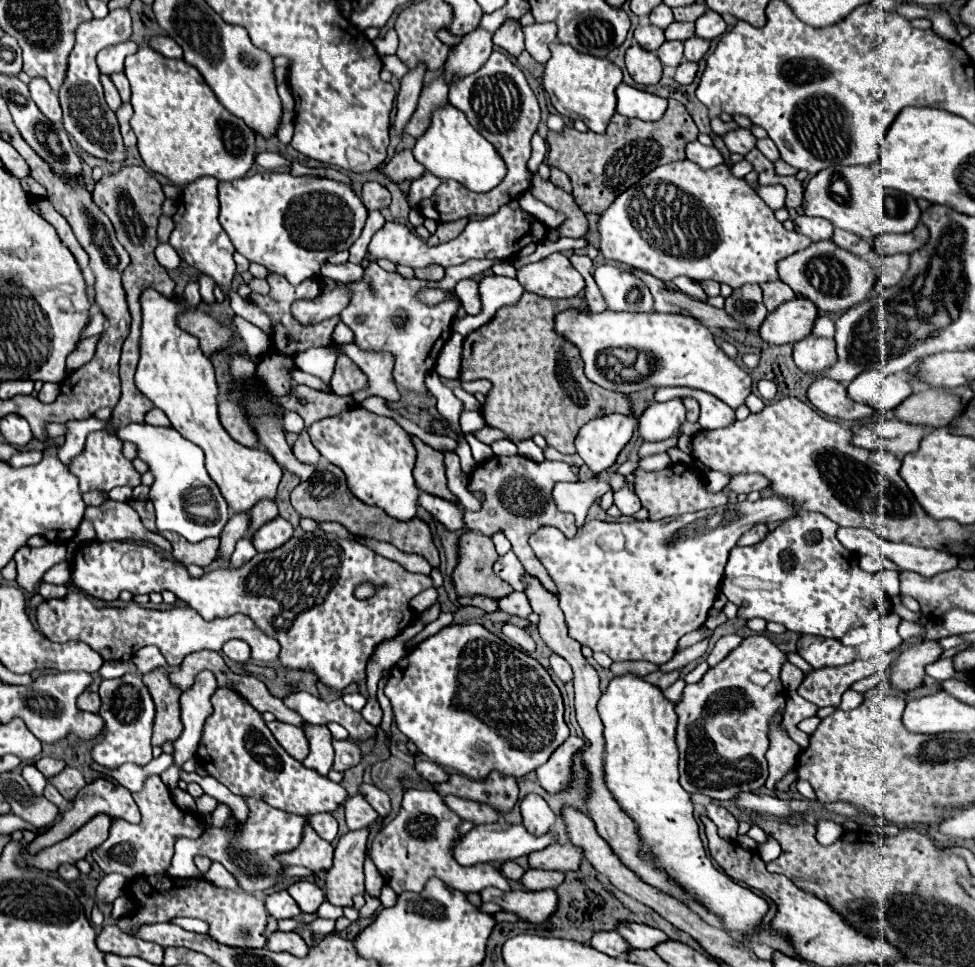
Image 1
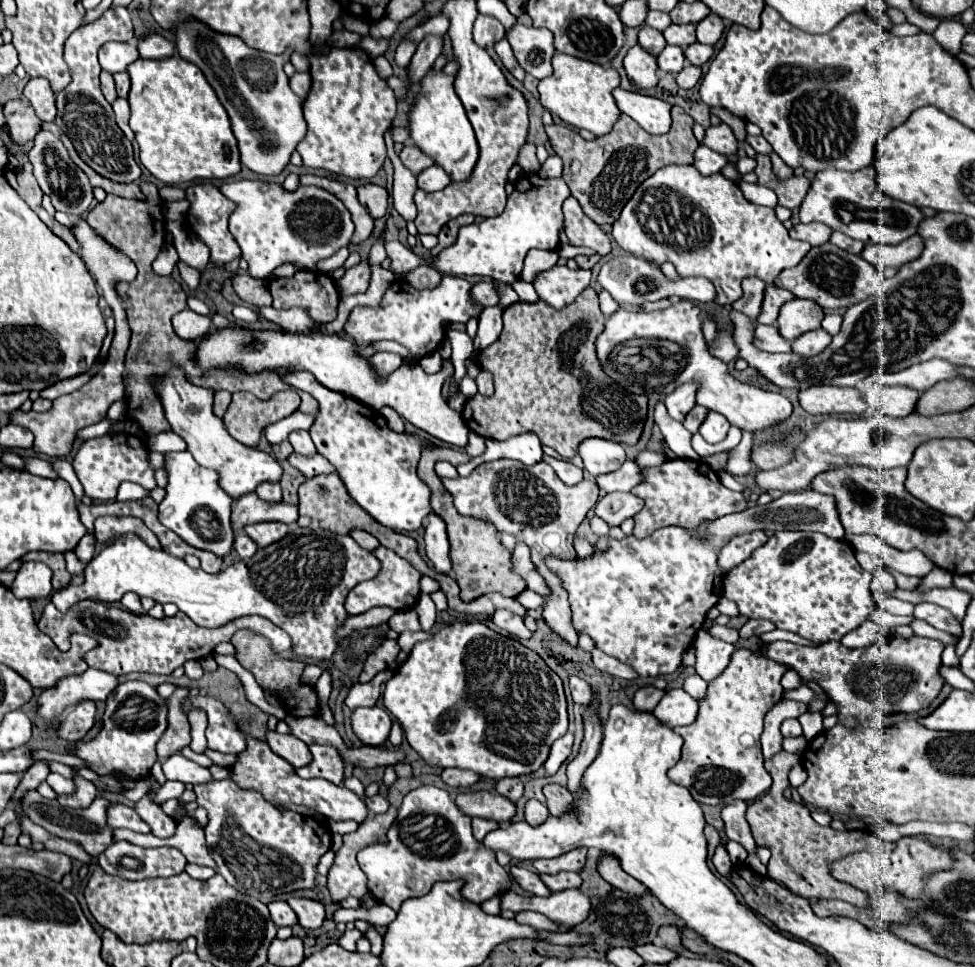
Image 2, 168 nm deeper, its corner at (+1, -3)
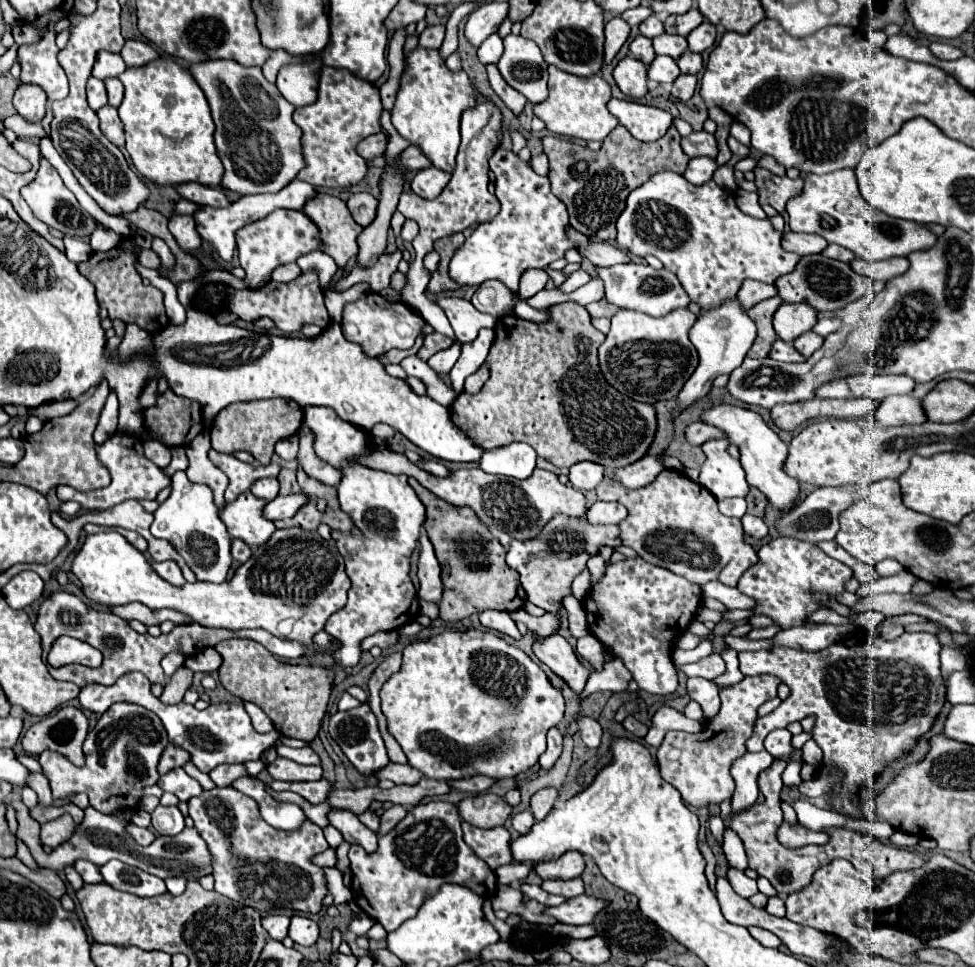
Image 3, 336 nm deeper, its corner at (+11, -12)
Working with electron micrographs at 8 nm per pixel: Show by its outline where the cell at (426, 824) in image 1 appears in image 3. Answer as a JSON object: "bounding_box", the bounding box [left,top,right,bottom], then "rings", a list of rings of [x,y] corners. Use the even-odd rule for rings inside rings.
{"bounding_box":[349,800,497,932],"rings":[[[431,800],[409,810],[395,830],[379,838],[375,854],[367,854],[357,844],[351,846],[349,860],[353,870],[351,890],[357,906],[387,932],[413,918],[423,904],[425,892],[435,892],[445,882],[469,886],[485,898],[491,898],[497,888],[493,870],[463,840],[457,806],[441,800]]]}

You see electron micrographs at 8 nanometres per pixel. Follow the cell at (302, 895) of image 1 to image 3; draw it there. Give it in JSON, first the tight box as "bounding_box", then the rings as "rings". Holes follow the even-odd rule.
{"bounding_box":[289,916,319,946],"rings":[[[293,916],[289,926],[289,938],[301,946],[313,946],[319,938],[319,926],[305,916]]]}

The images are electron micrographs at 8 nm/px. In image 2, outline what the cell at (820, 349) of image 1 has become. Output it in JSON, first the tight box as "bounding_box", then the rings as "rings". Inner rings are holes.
{"bounding_box":[791,329,831,357],"rings":[[[817,329],[817,331],[809,331],[801,337],[797,337],[793,343],[791,343],[791,351],[795,355],[803,355],[803,357],[811,357],[811,355],[819,355],[827,345],[831,343],[831,335],[823,329]]]}

